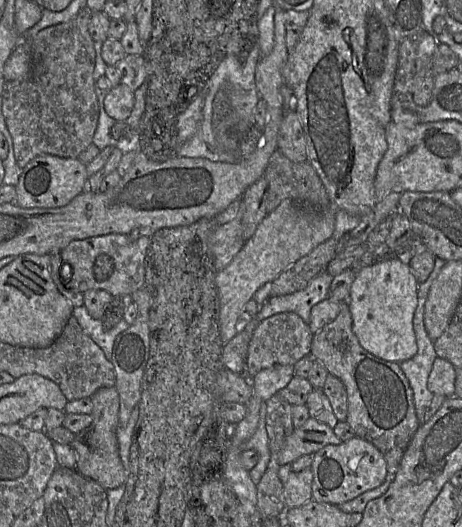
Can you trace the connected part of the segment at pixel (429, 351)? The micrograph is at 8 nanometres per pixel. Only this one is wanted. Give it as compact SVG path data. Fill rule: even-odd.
M436 257L435 265L428 278L418 284L417 306L413 314L413 329L417 344L417 353L410 359L397 362L409 381L413 391L415 413L420 425L426 422L423 413L434 394L427 387L427 380L434 360L438 357L433 340L429 337L424 324L424 306L433 281L446 261Z

